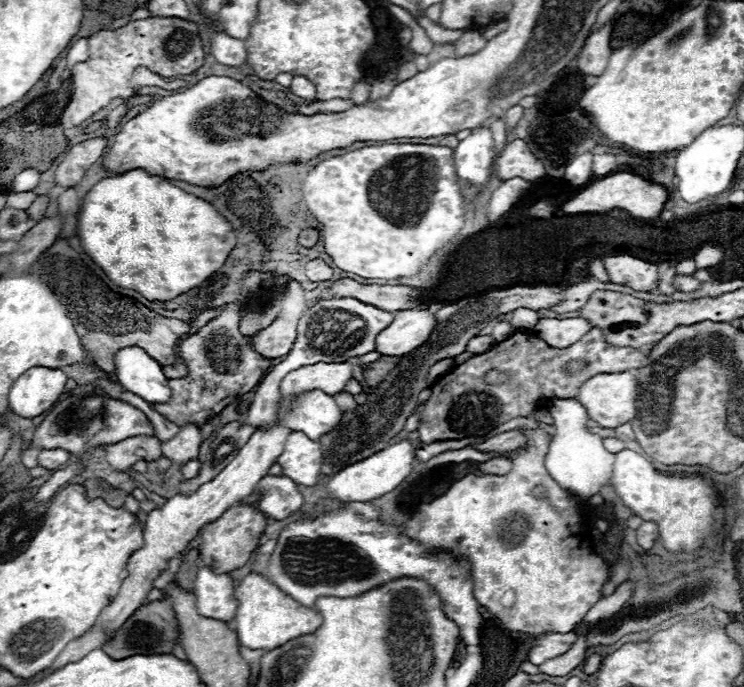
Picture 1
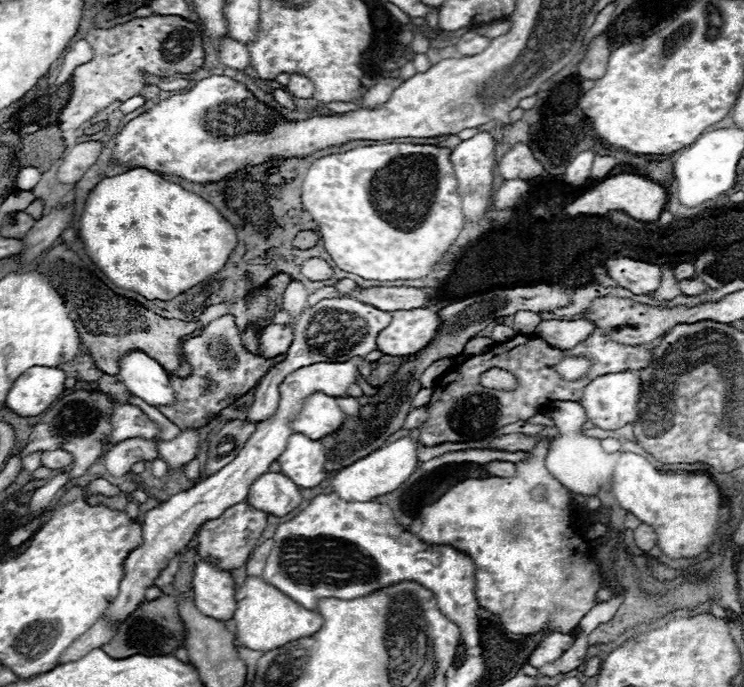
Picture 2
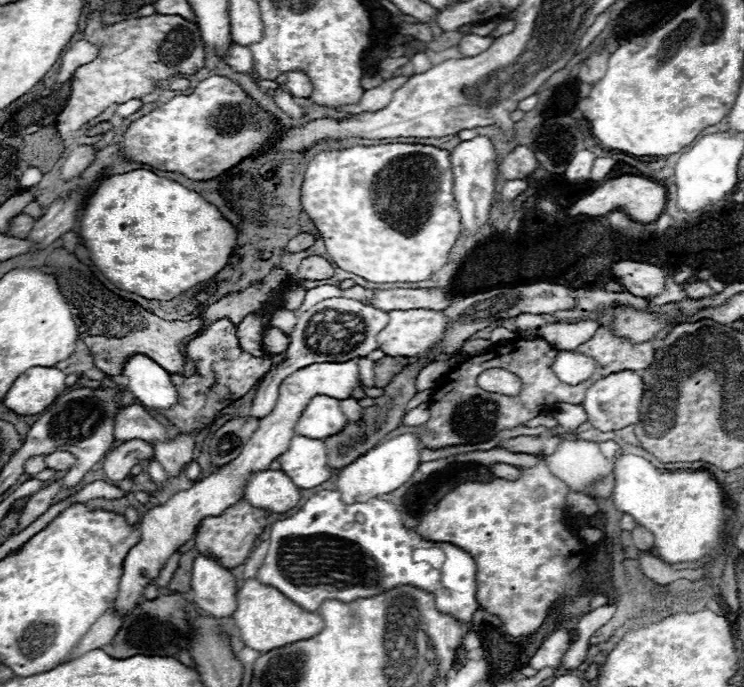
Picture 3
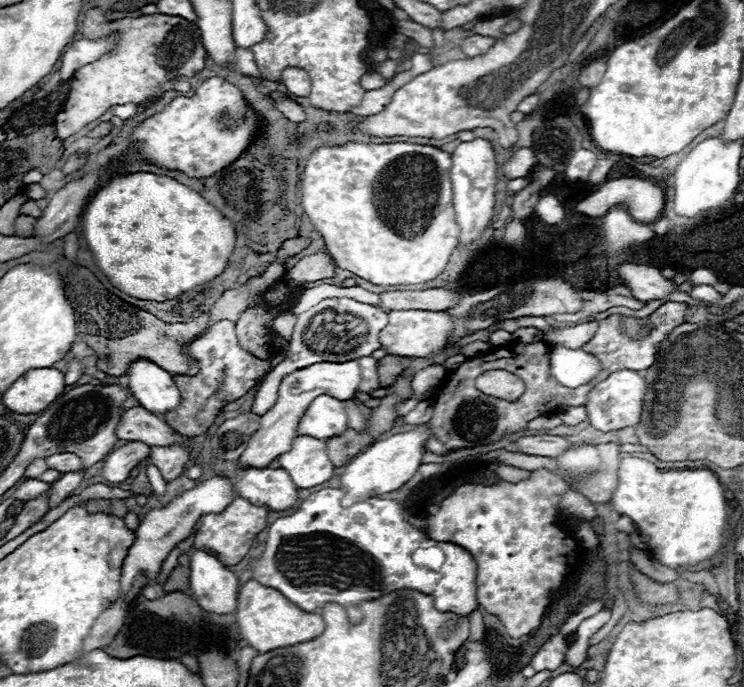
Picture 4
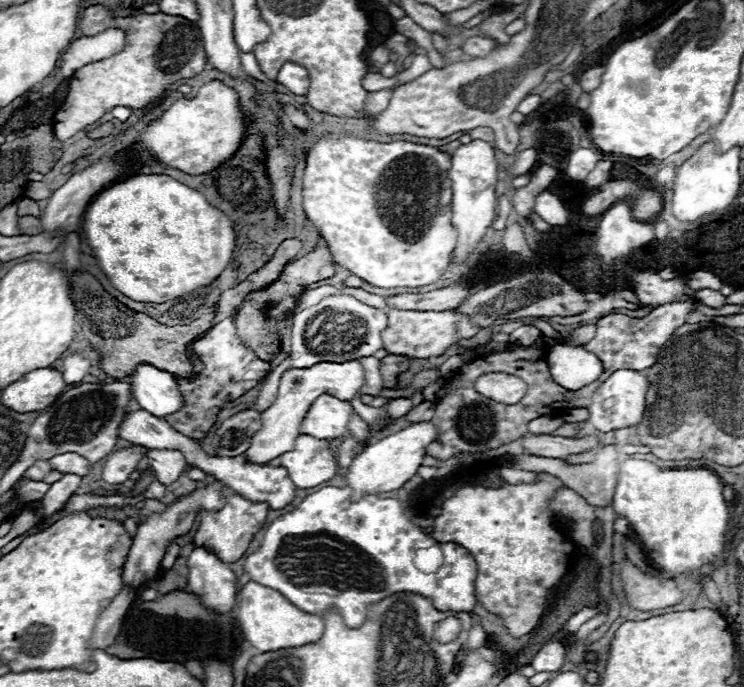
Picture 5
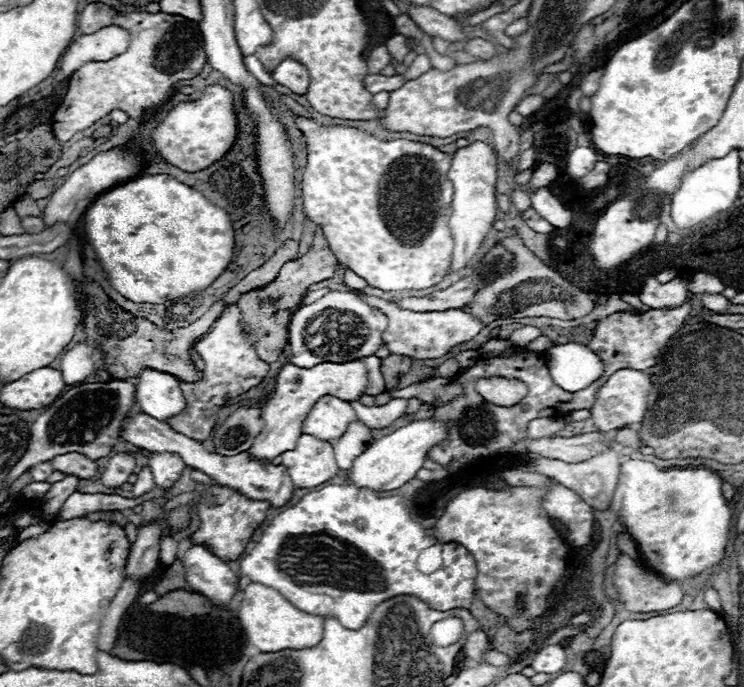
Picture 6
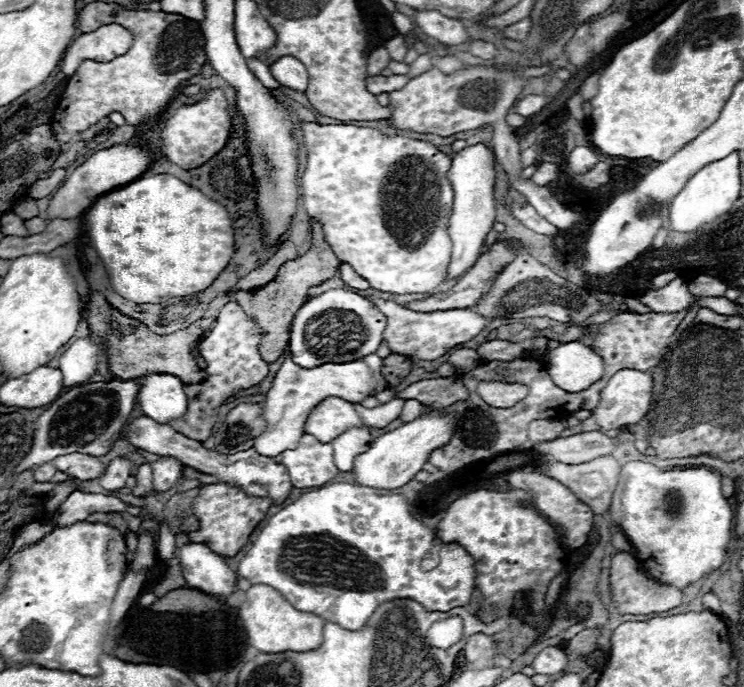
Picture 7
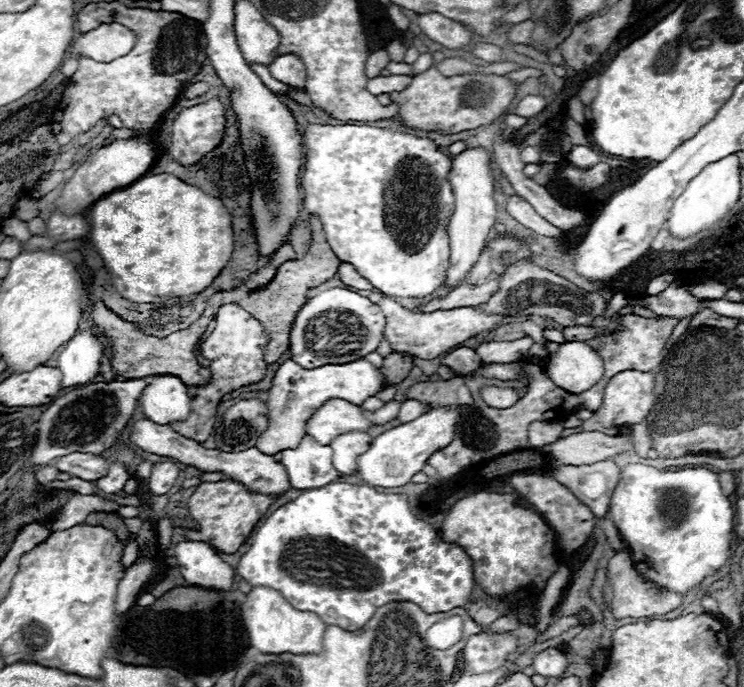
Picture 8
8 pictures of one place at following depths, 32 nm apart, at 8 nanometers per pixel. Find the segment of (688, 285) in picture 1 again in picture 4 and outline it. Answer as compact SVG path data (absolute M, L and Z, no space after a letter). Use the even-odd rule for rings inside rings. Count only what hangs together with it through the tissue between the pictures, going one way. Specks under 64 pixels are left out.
M692 286L688 290L688 296L694 300L706 300L706 302L716 302L720 298L720 294L712 288L712 286Z

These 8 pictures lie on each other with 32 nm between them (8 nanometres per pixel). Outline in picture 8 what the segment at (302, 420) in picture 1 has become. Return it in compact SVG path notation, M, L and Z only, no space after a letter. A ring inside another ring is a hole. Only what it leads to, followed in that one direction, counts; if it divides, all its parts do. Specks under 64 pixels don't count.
M340 398L326 400L306 422L306 434L314 436L320 444L330 444L336 436L344 432L368 428L370 424L362 416L360 408Z

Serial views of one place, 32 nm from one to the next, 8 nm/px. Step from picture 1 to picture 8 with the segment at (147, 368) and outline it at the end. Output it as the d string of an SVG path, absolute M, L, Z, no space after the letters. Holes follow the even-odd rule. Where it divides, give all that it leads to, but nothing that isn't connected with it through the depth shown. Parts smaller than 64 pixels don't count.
M170 374L150 376L138 402L146 418L150 418L156 424L170 424L172 420L184 420L184 416L188 416L190 412L186 384Z

